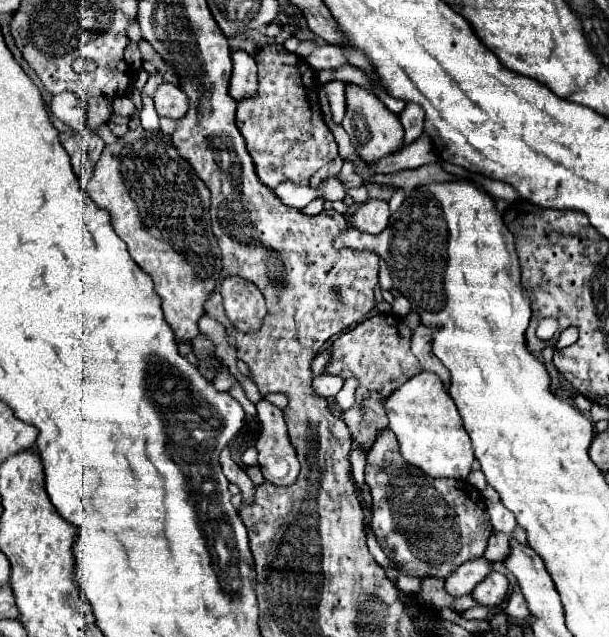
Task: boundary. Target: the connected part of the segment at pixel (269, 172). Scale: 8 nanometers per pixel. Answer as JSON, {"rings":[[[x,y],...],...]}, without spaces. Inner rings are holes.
{"rings":[[[279,46],[263,48],[255,54],[255,62],[259,66],[259,94],[239,102],[235,114],[247,152],[255,162],[255,174],[267,188],[285,180],[307,184],[321,166],[337,156],[335,138],[319,110],[315,74],[303,60]]]}

